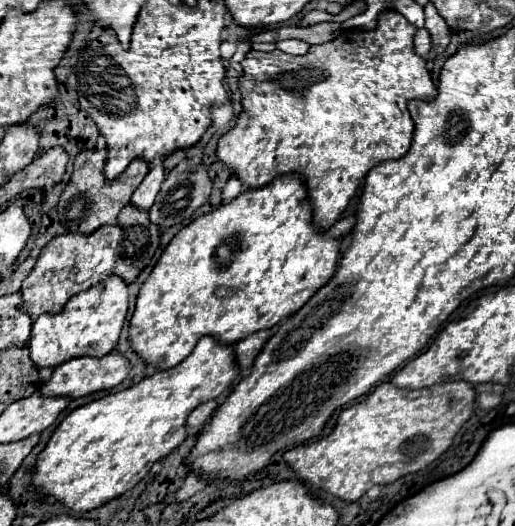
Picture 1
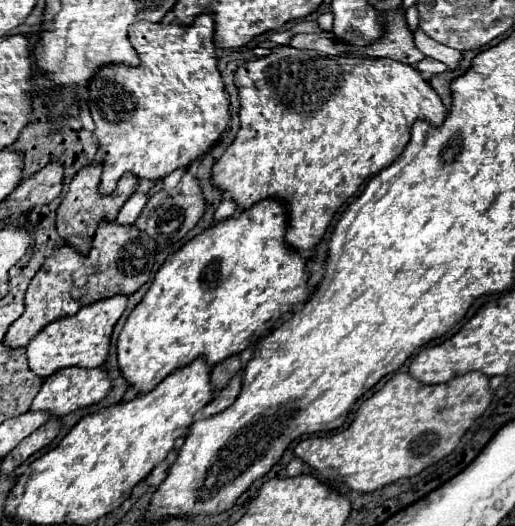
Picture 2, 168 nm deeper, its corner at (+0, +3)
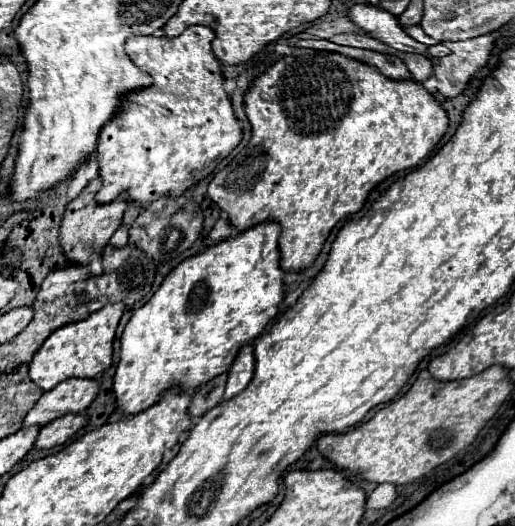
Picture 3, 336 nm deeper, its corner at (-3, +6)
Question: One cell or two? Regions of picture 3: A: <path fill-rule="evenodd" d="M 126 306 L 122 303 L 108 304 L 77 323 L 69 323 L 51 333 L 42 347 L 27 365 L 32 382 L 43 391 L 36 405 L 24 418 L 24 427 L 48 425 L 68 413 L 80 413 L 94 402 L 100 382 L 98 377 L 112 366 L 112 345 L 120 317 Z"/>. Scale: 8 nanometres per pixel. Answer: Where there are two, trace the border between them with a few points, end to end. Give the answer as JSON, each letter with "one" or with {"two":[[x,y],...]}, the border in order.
{"A":{"two":[[97,379],[72,377],[62,380],[49,390],[43,392]]}}

